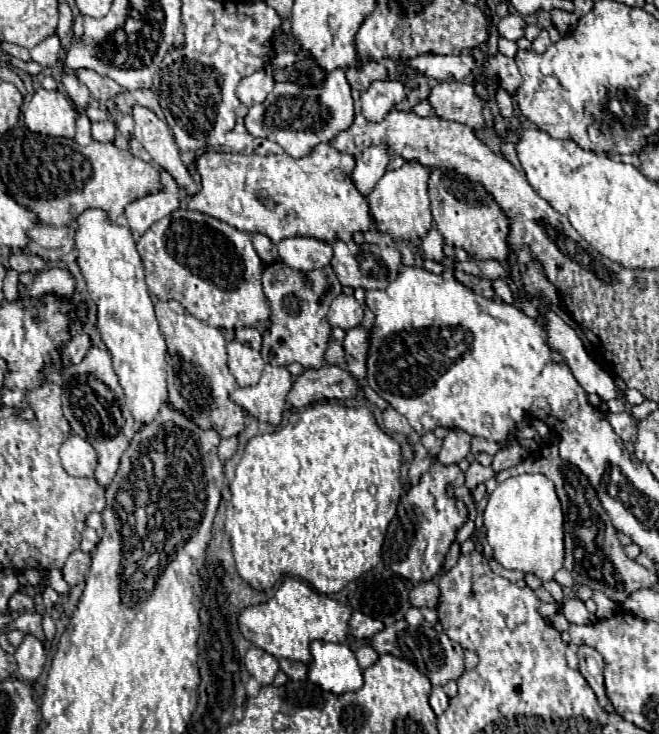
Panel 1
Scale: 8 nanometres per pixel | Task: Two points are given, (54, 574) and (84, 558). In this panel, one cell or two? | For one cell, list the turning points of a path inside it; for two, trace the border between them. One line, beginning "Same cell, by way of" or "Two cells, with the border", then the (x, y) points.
Two cells, with the border (61, 570), (61, 573), (63, 574), (63, 579), (65, 579), (65, 581), (70, 585), (70, 588)

